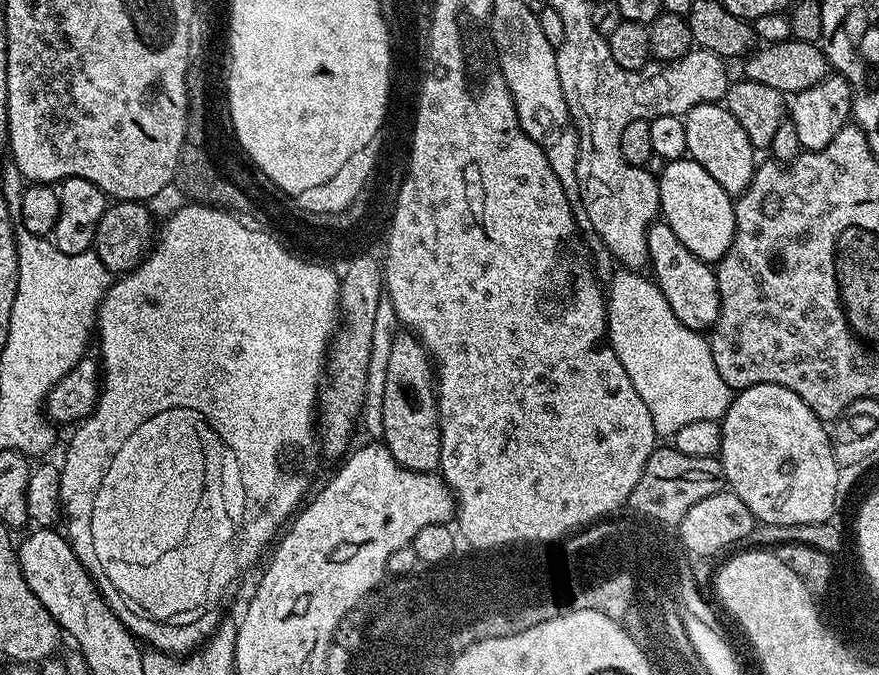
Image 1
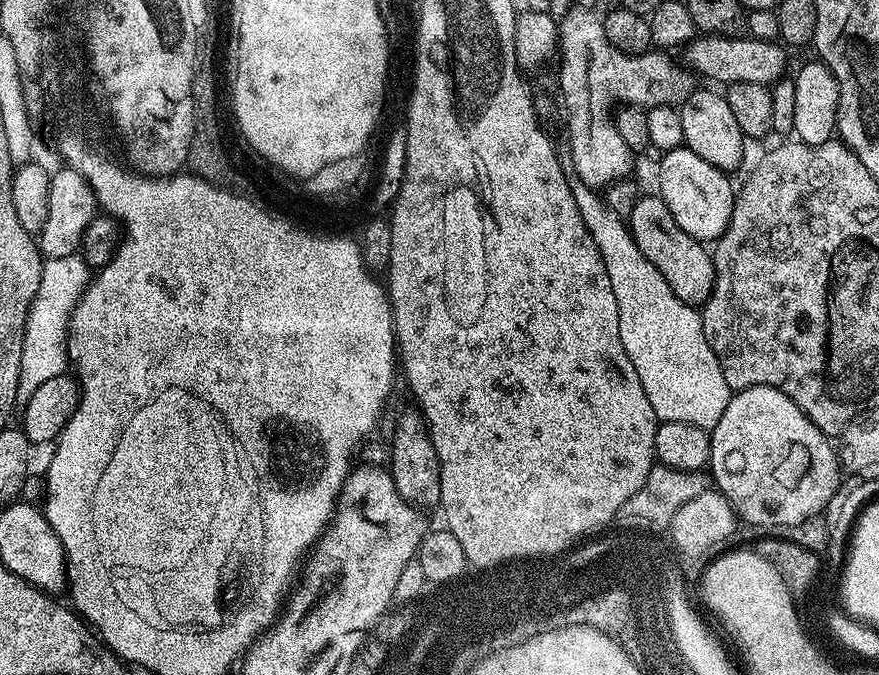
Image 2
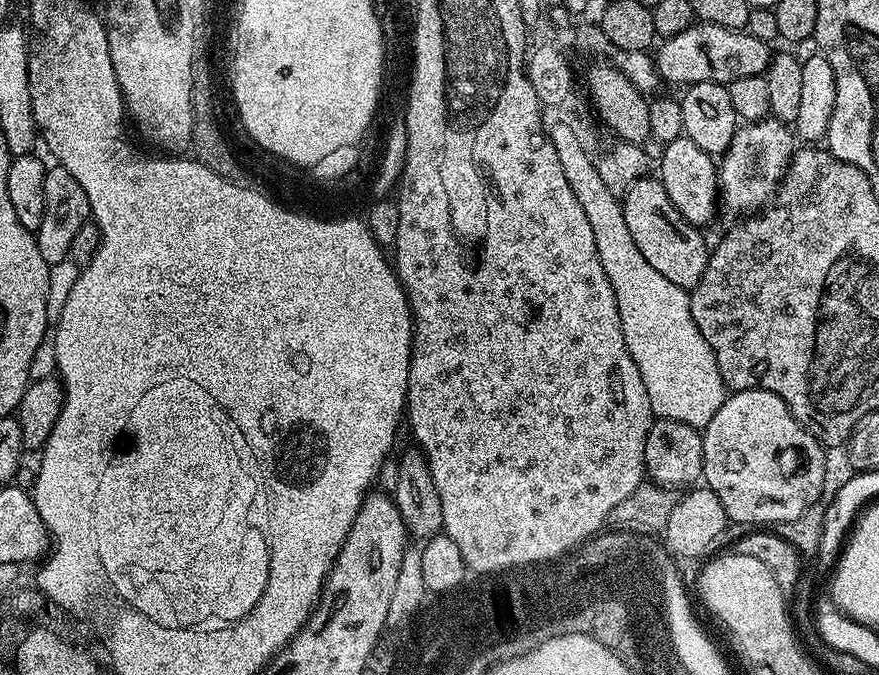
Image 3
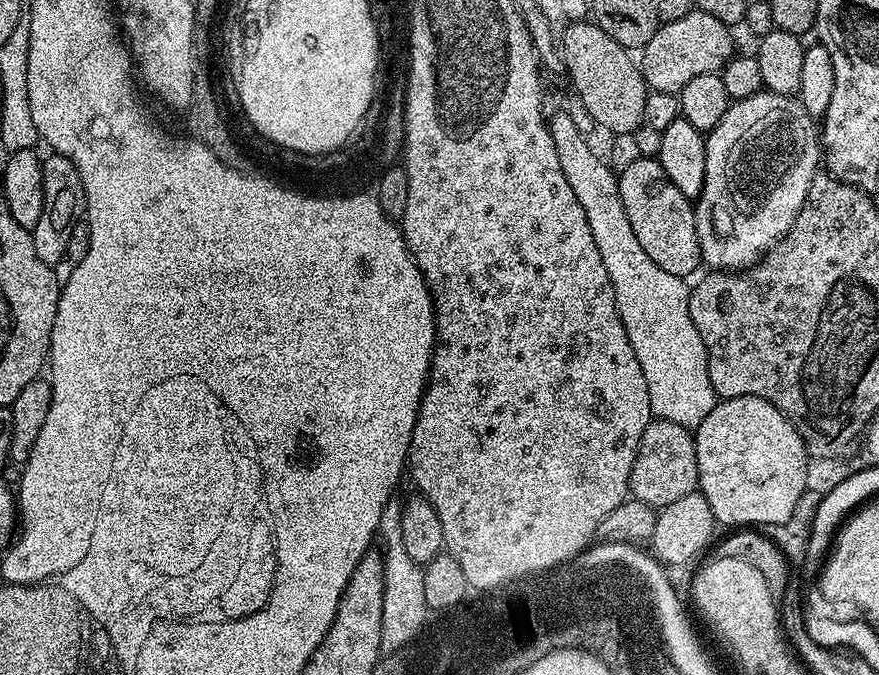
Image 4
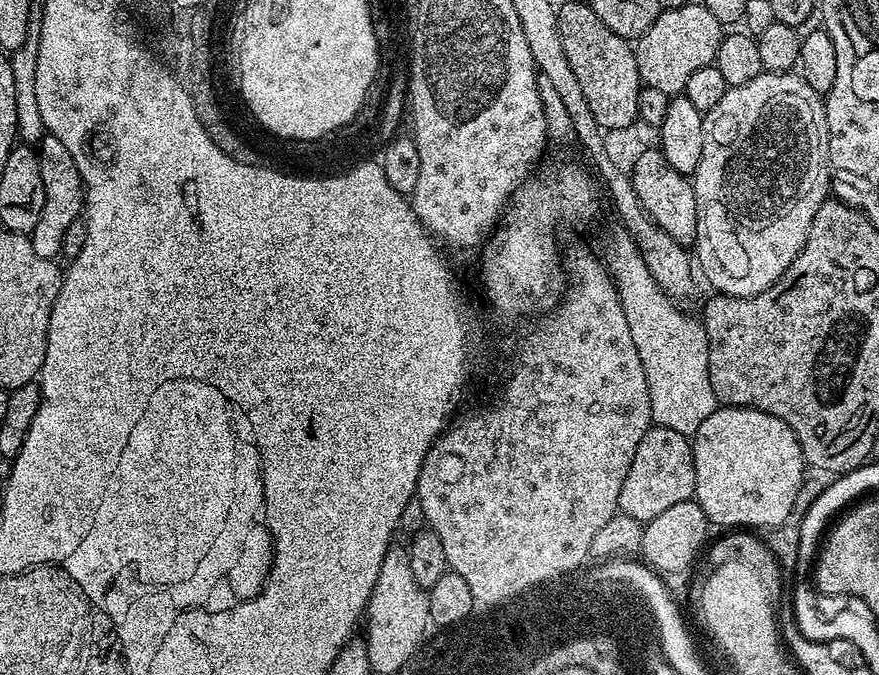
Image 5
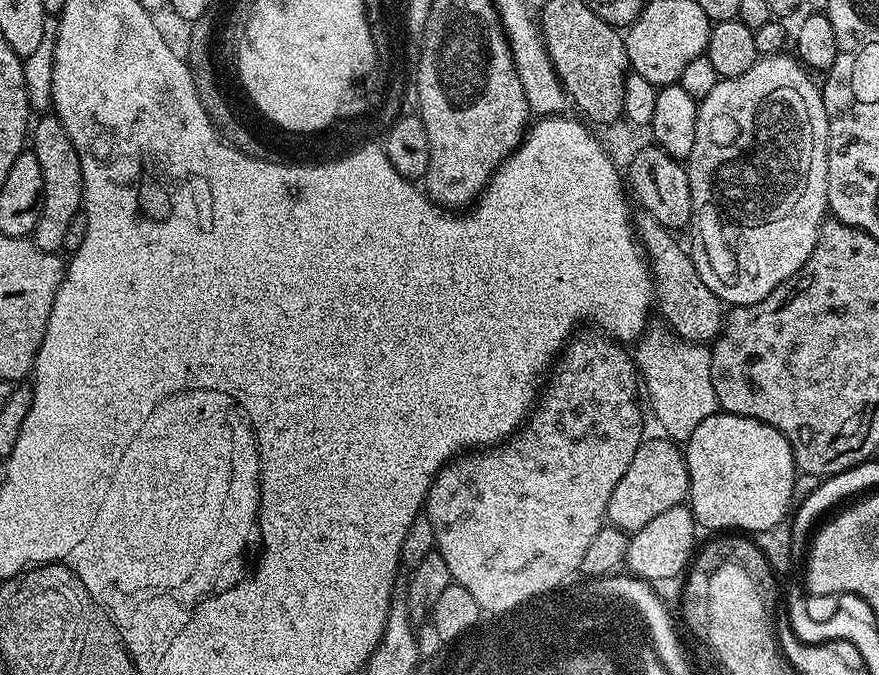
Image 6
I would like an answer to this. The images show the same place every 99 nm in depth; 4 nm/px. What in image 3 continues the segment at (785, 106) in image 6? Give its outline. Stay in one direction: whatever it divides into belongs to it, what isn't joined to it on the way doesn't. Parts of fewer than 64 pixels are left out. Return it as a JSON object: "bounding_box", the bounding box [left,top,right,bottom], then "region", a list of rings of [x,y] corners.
{"bounding_box":[718,118,798,218],"region":[[[765,118],[737,127],[730,146],[718,164],[718,196],[723,211],[725,208],[740,218],[763,209],[775,197],[797,148],[798,140],[793,129],[781,120]]]}

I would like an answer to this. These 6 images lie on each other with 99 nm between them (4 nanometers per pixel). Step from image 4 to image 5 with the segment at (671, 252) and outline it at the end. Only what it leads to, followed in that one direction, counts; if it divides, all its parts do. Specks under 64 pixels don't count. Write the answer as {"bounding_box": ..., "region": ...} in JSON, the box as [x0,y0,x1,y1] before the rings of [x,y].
{"bounding_box":[631,150,698,241],"region":[[[644,150],[632,166],[631,178],[638,201],[641,202],[645,214],[653,223],[674,240],[695,241],[698,214],[696,213],[696,195],[689,177],[678,174],[678,170],[674,170],[674,166],[666,162],[666,158],[659,150],[652,150],[652,152]]]}

